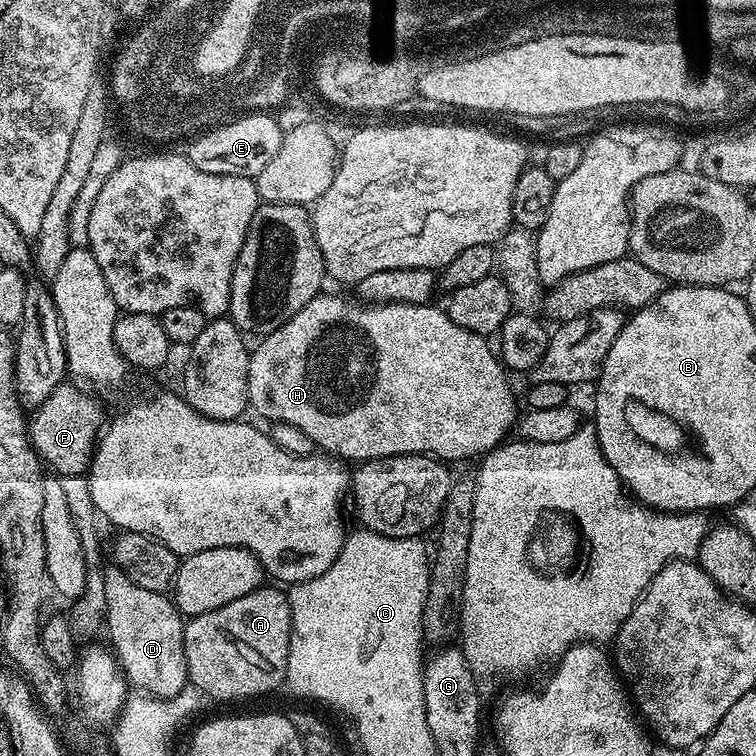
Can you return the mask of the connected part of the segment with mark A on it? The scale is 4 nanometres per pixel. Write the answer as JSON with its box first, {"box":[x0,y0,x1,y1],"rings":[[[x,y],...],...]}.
{"box":[184,586,292,700],"rings":[[[261,586],[210,614],[198,614],[184,625],[184,653],[191,687],[216,700],[264,696],[285,683],[292,615],[287,591]]]}

